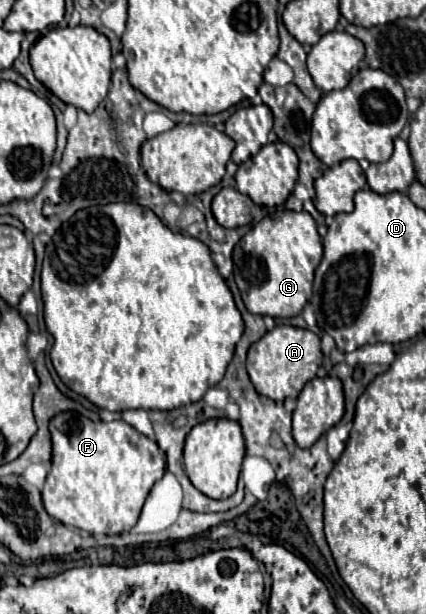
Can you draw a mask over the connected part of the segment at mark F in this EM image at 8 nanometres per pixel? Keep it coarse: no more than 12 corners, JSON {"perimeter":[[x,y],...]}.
{"perimeter":[[123,420],[49,422],[51,518],[129,532],[165,474]]}

